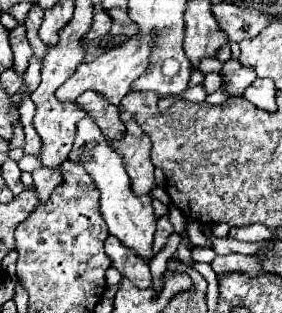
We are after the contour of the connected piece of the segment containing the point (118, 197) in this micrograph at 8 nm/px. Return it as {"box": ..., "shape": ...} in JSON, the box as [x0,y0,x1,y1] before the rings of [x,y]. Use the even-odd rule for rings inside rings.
{"box":[69,117,155,257],"shape":[[[85,117],[77,125],[77,137],[73,143],[73,149],[69,153],[69,159],[73,163],[79,163],[85,167],[85,171],[93,177],[95,187],[101,191],[101,215],[109,225],[109,233],[119,237],[123,245],[131,247],[135,253],[143,257],[153,257],[151,243],[155,233],[155,213],[151,207],[151,197],[147,195],[135,195],[129,185],[129,175],[125,171],[123,157],[107,143],[101,129],[97,129],[93,117]]]}

